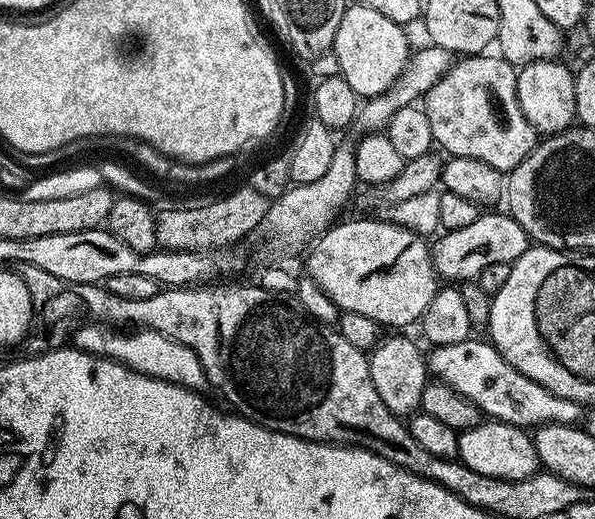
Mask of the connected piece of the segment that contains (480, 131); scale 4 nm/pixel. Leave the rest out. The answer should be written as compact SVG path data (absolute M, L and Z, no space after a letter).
M484 53L452 62L451 68L443 74L441 81L437 81L437 85L427 91L425 110L429 117L429 129L433 129L435 143L443 146L442 150L448 156L473 157L477 161L485 161L485 165L493 165L493 169L510 173L535 148L537 133L521 113L521 105L517 101L516 68L506 63L503 58L492 55Z

